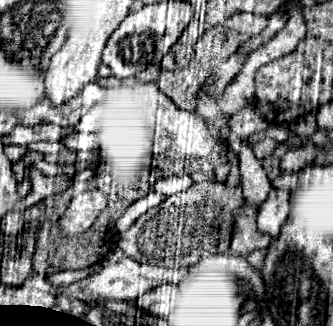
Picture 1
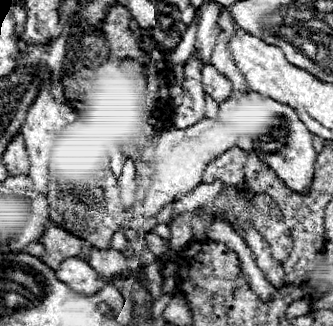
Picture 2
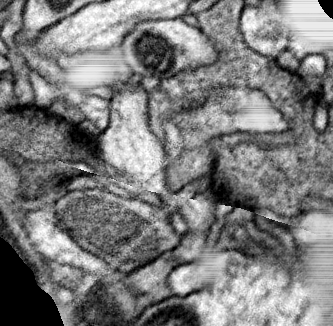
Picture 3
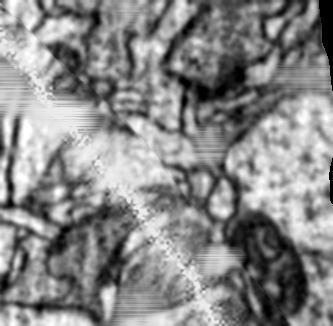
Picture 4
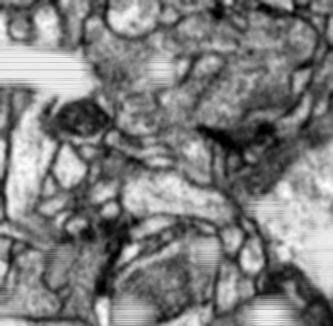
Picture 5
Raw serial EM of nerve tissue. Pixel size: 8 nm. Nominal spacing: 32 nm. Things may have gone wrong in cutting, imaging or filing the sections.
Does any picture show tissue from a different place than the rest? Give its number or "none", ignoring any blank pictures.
none

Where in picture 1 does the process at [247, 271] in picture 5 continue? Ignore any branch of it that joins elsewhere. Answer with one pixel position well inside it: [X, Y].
[273, 214]

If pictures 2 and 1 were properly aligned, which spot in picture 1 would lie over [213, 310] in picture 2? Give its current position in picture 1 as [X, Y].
[321, 78]

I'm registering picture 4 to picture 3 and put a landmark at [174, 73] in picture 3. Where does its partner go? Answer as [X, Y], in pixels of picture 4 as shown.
[86, 57]

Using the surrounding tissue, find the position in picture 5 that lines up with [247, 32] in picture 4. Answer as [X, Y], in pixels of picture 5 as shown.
[275, 85]

